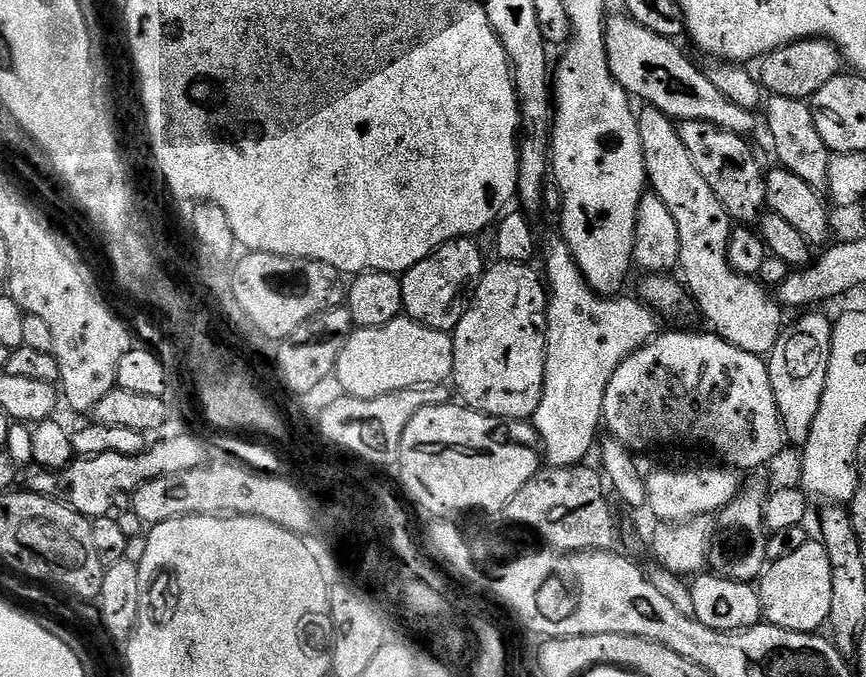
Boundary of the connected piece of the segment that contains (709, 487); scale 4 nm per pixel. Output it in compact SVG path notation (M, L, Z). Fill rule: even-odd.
M724 466L716 468L688 468L685 472L675 472L672 468L664 468L661 472L656 472L653 476L647 477L648 485L648 504L654 508L654 512L661 522L669 525L681 525L687 521L696 519L697 516L711 516L719 513L720 509L725 508L735 496L742 491L742 480L739 480L735 471L729 470Z

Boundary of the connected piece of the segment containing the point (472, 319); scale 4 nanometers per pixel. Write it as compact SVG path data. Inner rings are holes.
M496 262L496 265L489 267L480 285L476 295L466 310L462 322L458 322L455 333L452 336L452 345L454 346L454 366L452 367L451 383L456 383L456 388L460 391L459 399L467 407L475 412L485 412L488 416L497 416L503 420L527 420L531 421L533 414L538 410L538 402L542 402L542 390L544 389L544 371L546 370L546 330L548 329L548 290L545 281L542 279L539 271L535 272L532 264L515 264L514 262Z

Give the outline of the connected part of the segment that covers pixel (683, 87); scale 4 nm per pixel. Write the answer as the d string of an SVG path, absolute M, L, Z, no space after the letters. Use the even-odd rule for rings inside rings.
M627 14L619 15L609 15L607 17L606 31L604 33L606 38L606 54L610 62L610 74L614 74L616 81L626 89L629 96L637 101L644 100L640 102L643 102L647 107L662 110L662 114L666 114L671 120L677 122L682 120L710 122L714 126L725 128L745 138L751 137L751 132L759 124L761 127L761 117L756 112L734 106L734 102L730 102L730 98L726 98L726 94L722 94L722 90L718 90L718 86L714 86L714 82L710 82L707 71L703 67L699 68L679 48L679 43L676 40L667 40L665 36L654 34L654 30L646 30L646 26L642 26Z

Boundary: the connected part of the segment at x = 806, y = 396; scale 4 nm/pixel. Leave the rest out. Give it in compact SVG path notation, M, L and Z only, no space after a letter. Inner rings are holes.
M812 310L801 315L804 317L793 324L791 321L781 332L774 350L766 357L774 402L778 402L780 421L784 424L784 439L789 445L803 446L810 438L810 430L814 426L814 418L818 418L822 394L826 390L833 321L816 312L819 311Z

